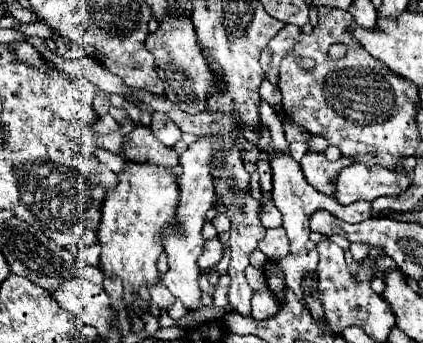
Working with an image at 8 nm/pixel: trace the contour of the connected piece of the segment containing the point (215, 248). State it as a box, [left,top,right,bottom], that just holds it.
[197,236,223,270]

